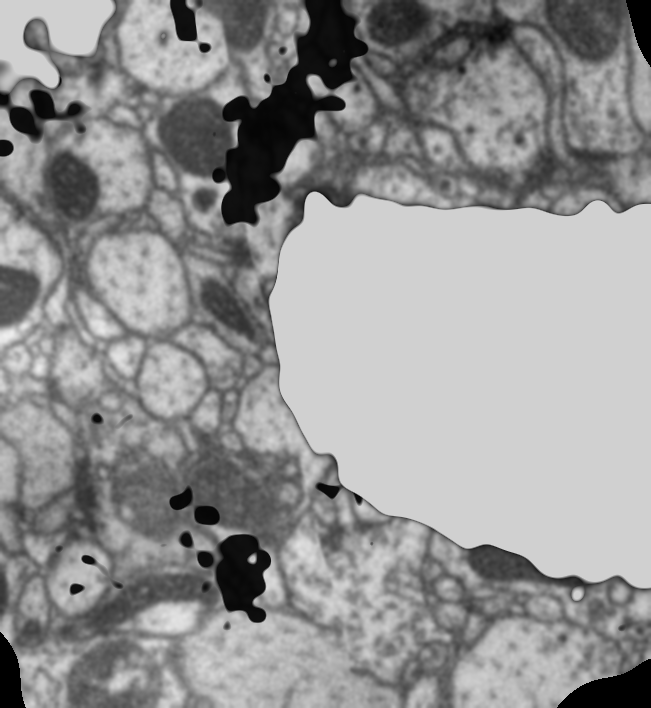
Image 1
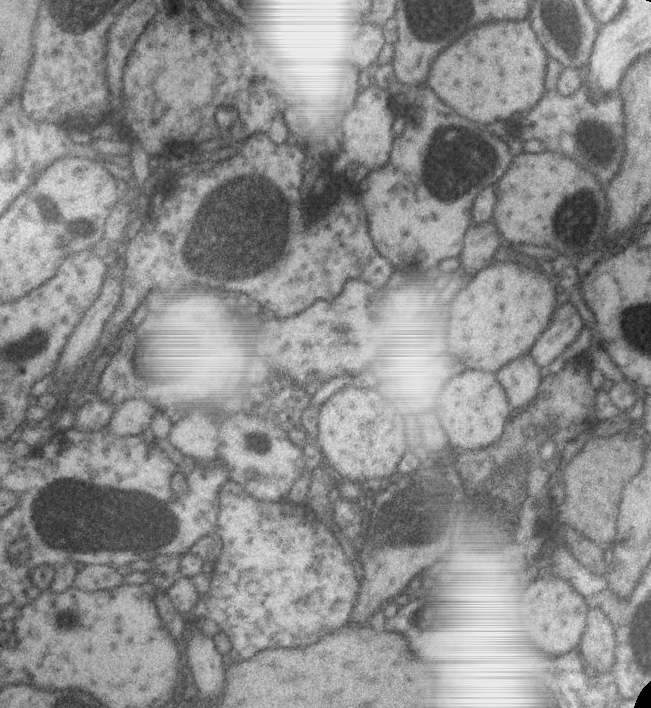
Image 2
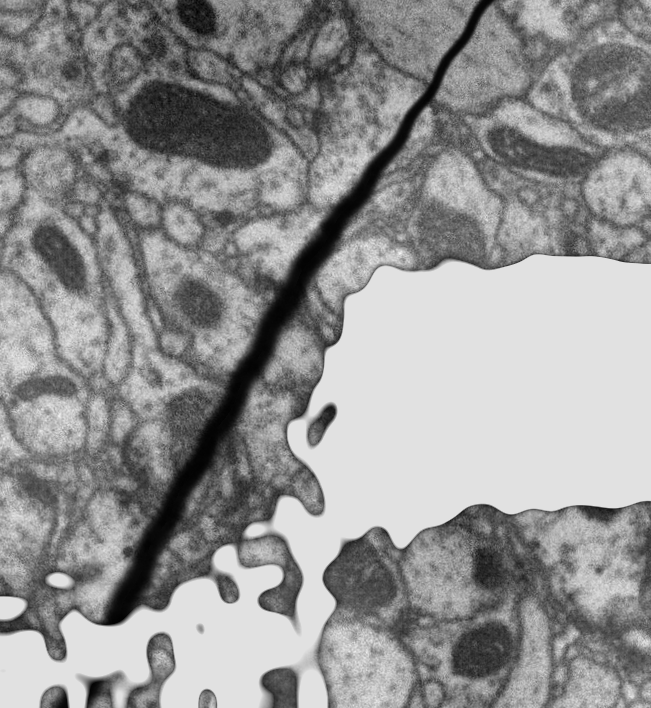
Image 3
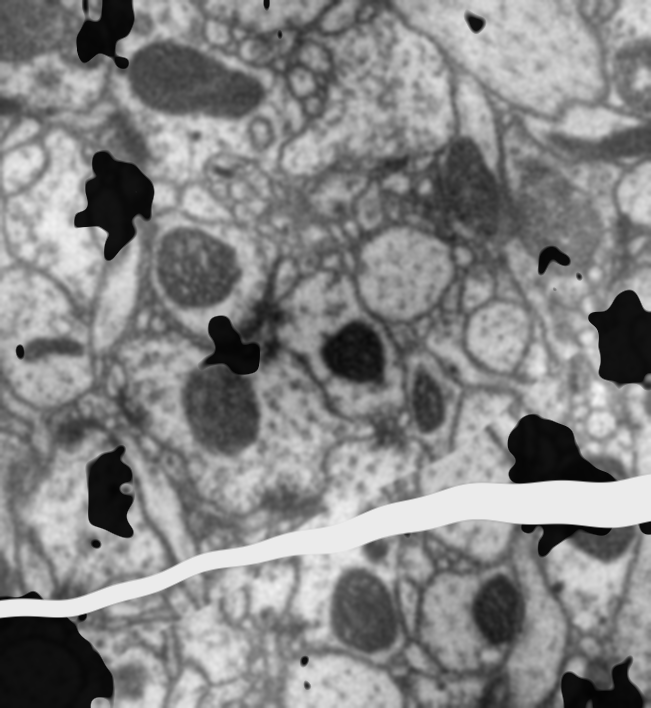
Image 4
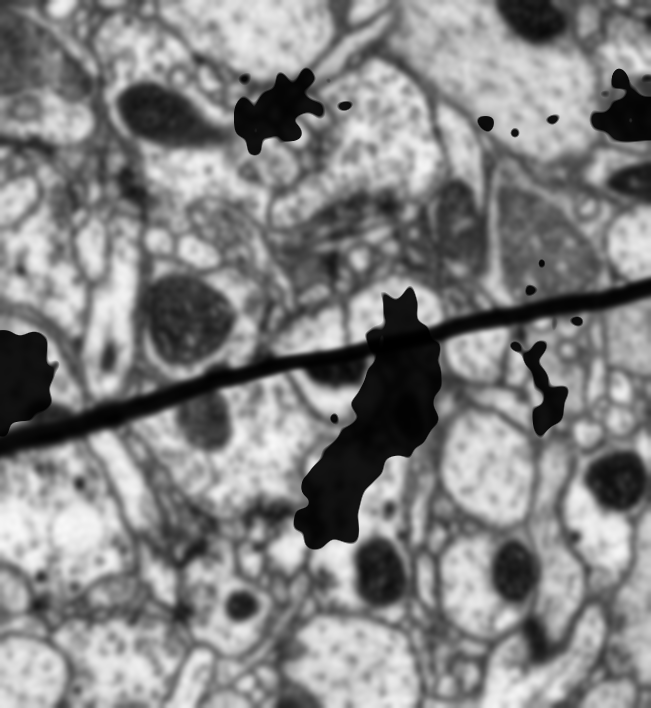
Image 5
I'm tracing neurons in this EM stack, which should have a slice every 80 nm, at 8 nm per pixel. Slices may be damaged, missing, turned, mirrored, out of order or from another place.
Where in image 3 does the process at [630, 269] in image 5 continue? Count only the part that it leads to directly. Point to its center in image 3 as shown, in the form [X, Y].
[625, 186]

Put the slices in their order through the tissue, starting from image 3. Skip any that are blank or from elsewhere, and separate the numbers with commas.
3, 2, 1, 4, 5

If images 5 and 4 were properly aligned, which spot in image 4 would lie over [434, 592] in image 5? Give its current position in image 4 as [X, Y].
[422, 636]

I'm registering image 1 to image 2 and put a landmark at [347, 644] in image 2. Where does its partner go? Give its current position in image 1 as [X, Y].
[285, 623]

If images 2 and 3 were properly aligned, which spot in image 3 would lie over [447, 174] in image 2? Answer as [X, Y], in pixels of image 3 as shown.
[354, 559]

